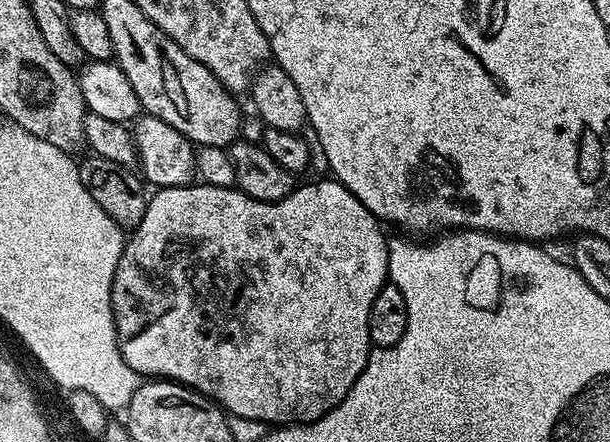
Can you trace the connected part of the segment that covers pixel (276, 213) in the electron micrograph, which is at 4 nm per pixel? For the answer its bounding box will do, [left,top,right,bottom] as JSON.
[112,178,388,426]

